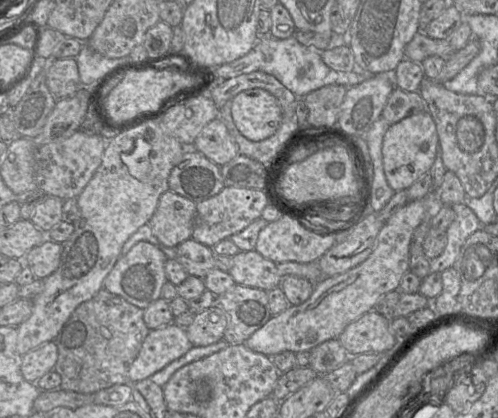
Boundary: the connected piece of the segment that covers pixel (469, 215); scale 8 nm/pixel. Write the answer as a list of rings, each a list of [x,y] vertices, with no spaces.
[[[456,203],[451,206],[455,218],[446,229],[447,244],[439,256],[430,260],[430,272],[442,273],[445,269],[453,267],[466,240],[482,227],[477,215],[466,204]]]

